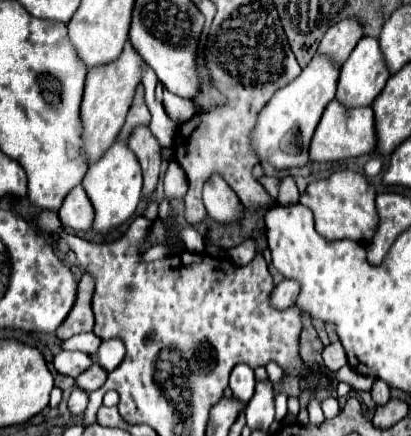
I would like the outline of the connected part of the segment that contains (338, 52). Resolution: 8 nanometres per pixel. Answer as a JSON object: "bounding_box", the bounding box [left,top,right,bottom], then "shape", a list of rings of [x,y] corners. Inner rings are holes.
{"bounding_box":[317,16,363,64],"shape":[[[355,16],[353,18],[345,18],[345,20],[337,22],[335,26],[331,26],[327,30],[327,34],[323,36],[317,52],[327,54],[337,64],[343,64],[361,38],[363,38],[363,24],[361,24],[361,20],[355,18]]]}

